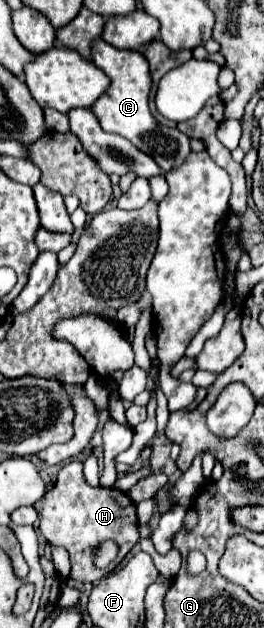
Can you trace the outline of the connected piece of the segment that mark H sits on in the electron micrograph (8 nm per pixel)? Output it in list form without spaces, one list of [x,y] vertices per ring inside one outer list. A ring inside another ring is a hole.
[[[71,461],[65,467],[59,469],[55,485],[43,495],[41,501],[37,501],[39,511],[39,531],[41,535],[55,547],[65,547],[71,555],[71,579],[77,579],[81,583],[93,583],[109,575],[123,557],[133,549],[133,545],[139,541],[137,531],[137,509],[135,503],[129,501],[129,497],[123,491],[117,489],[105,489],[105,487],[91,487],[83,479],[83,463]],[[111,539],[119,545],[119,557],[107,565],[107,569],[95,569],[91,565],[91,545]]]

